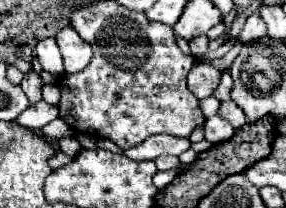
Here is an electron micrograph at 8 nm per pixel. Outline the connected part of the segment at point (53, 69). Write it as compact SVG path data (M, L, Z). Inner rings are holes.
M53 38L39 40L35 46L35 56L41 62L43 70L51 72L53 76L59 76L63 72L63 58L61 58L61 52Z

